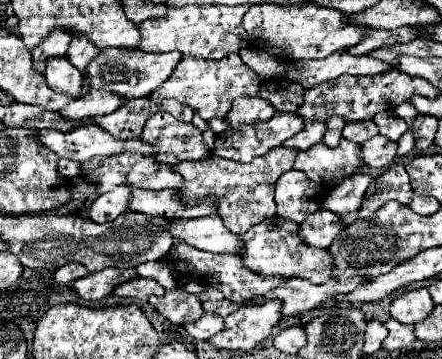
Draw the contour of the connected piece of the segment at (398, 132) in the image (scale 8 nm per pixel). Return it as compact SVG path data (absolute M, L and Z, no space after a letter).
M392 110L376 114L372 120L374 120L376 126L380 128L380 134L382 134L384 138L392 140L392 142L396 142L396 140L408 130L408 124L406 124L402 118L398 118Z

